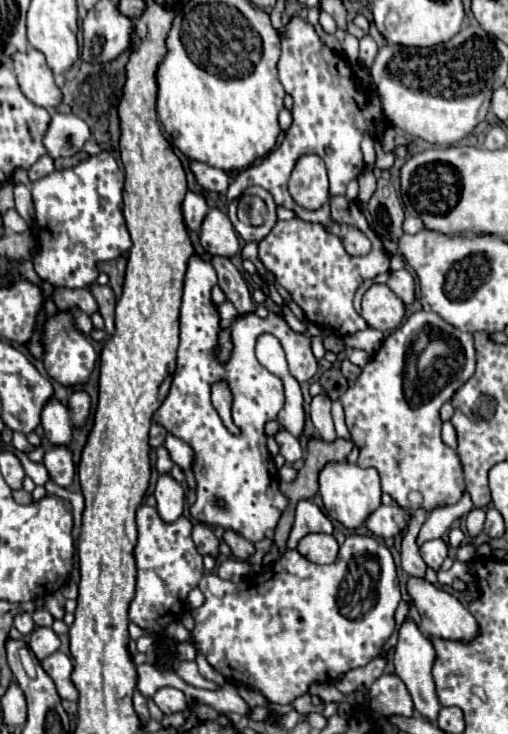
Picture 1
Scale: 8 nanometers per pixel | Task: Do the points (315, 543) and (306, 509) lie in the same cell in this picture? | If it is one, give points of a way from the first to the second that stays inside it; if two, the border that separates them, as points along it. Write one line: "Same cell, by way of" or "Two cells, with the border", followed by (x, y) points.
Two cells, with the border (296, 549), (298, 547), (298, 544), (300, 543), (300, 540), (302, 540), (302, 538), (304, 538), (304, 536), (307, 536), (308, 534), (334, 533)

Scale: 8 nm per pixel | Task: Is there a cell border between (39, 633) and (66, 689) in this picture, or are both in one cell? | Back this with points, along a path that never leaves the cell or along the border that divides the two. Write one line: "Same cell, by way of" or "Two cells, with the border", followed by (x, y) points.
Two cells, with the border (41, 663), (42, 660), (44, 660), (44, 658), (47, 658), (48, 656), (50, 656), (50, 654), (53, 654), (54, 652), (57, 652), (59, 650)

